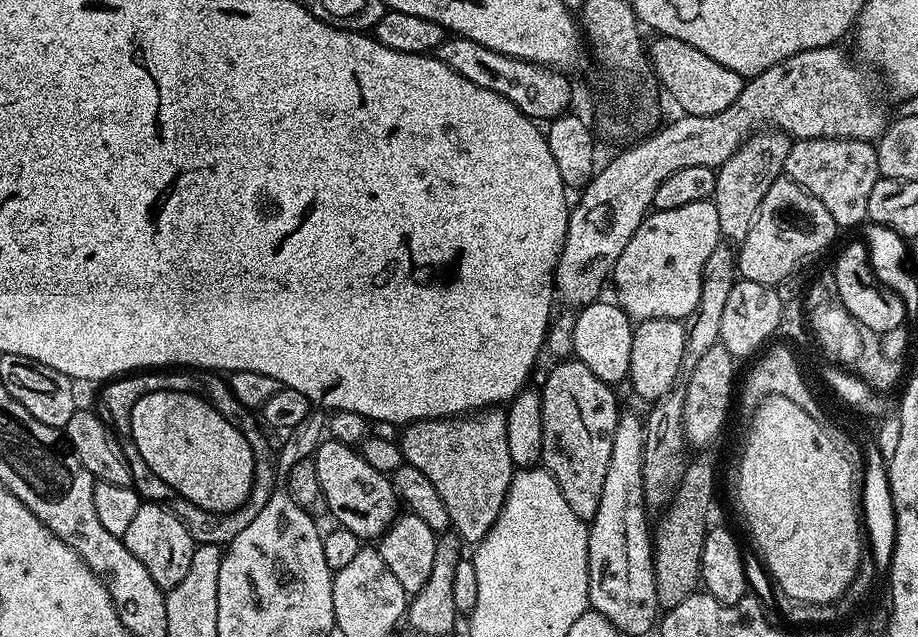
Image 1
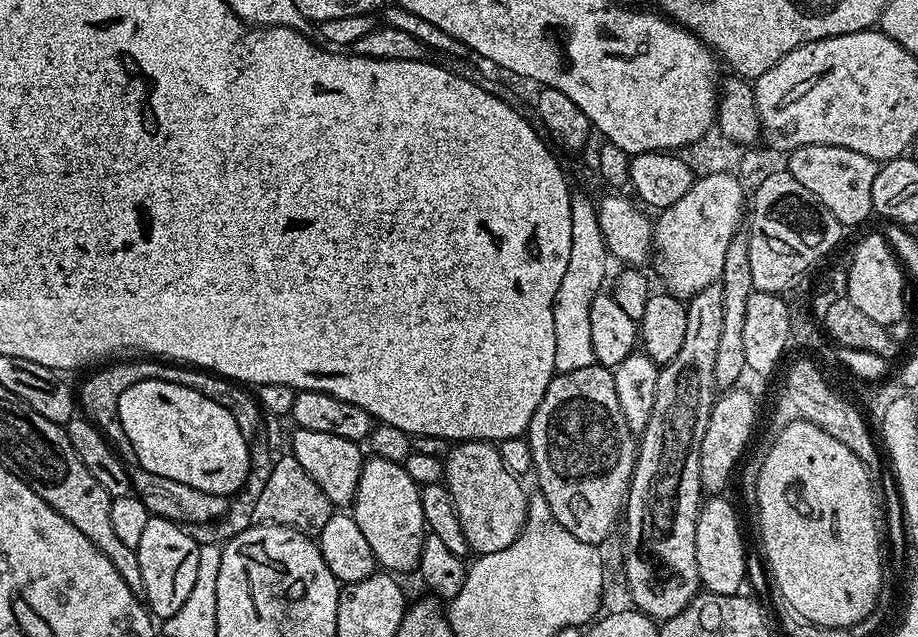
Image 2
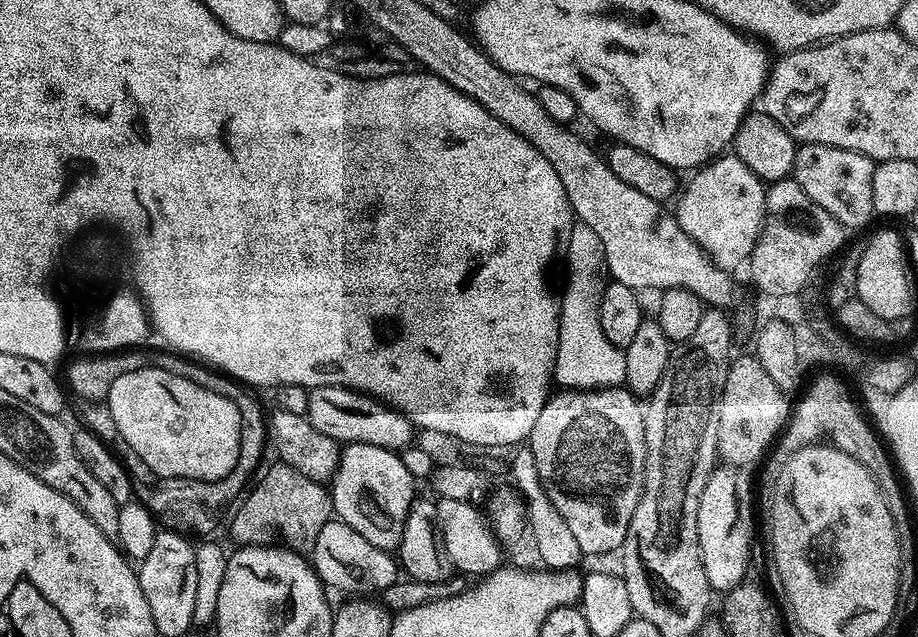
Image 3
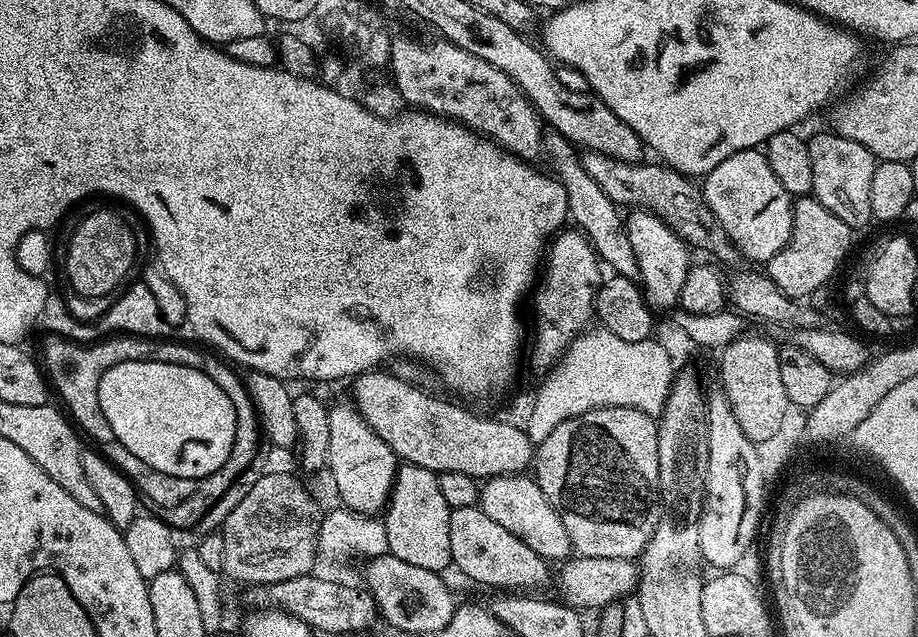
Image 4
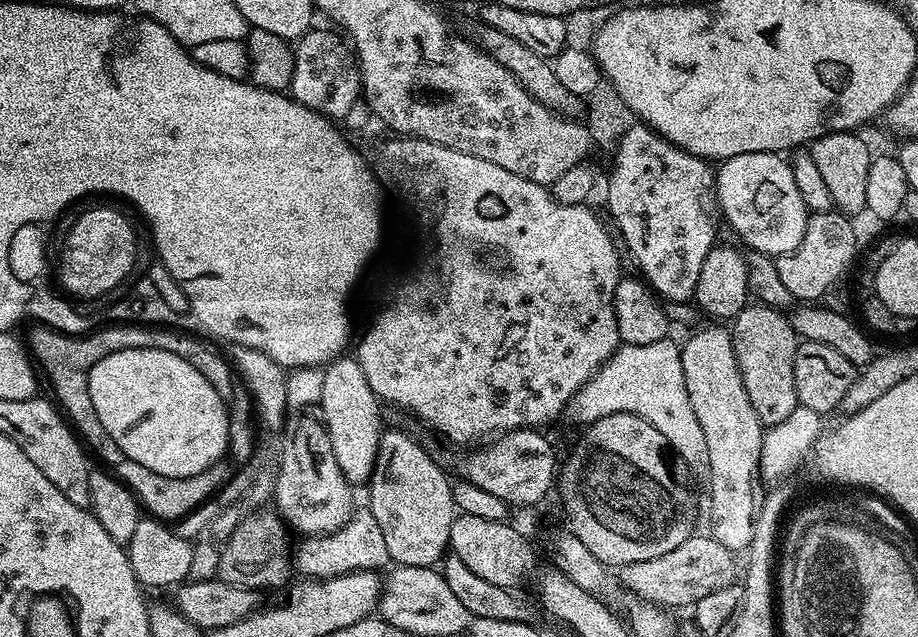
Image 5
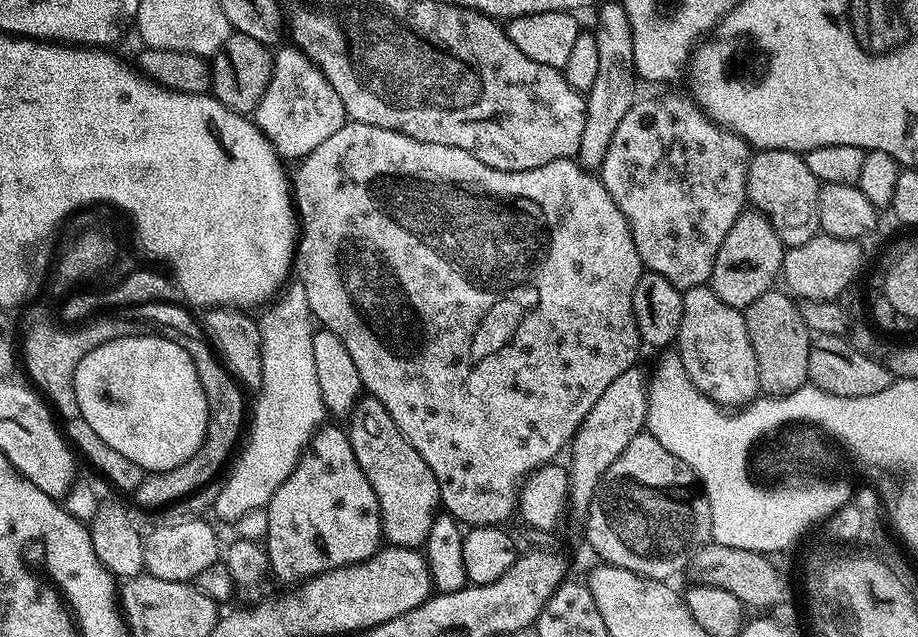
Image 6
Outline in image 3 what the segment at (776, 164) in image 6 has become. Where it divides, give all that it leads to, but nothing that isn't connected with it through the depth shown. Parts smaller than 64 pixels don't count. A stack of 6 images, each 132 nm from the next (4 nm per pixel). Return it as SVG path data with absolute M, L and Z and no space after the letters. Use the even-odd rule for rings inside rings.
M734 154L721 155L693 171L691 176L688 189L678 196L680 205L674 208L676 221L720 268L736 270L739 264L747 265L764 229L765 181L756 177L754 170Z

